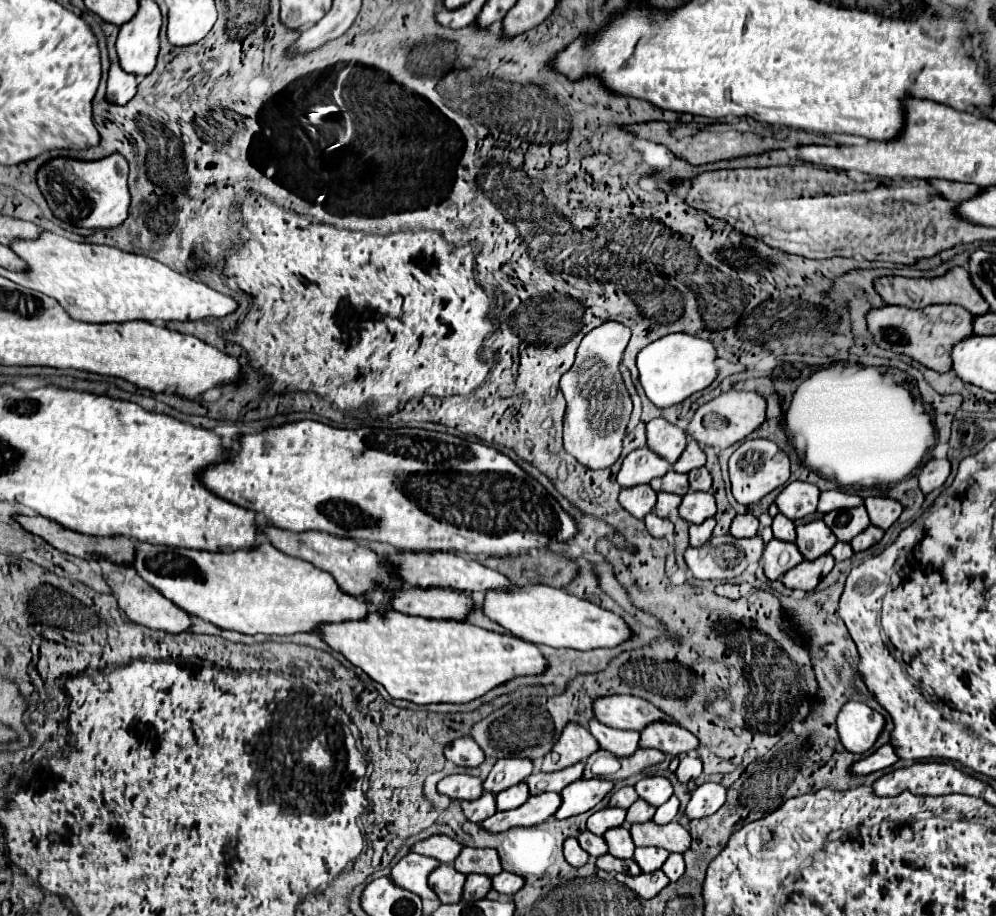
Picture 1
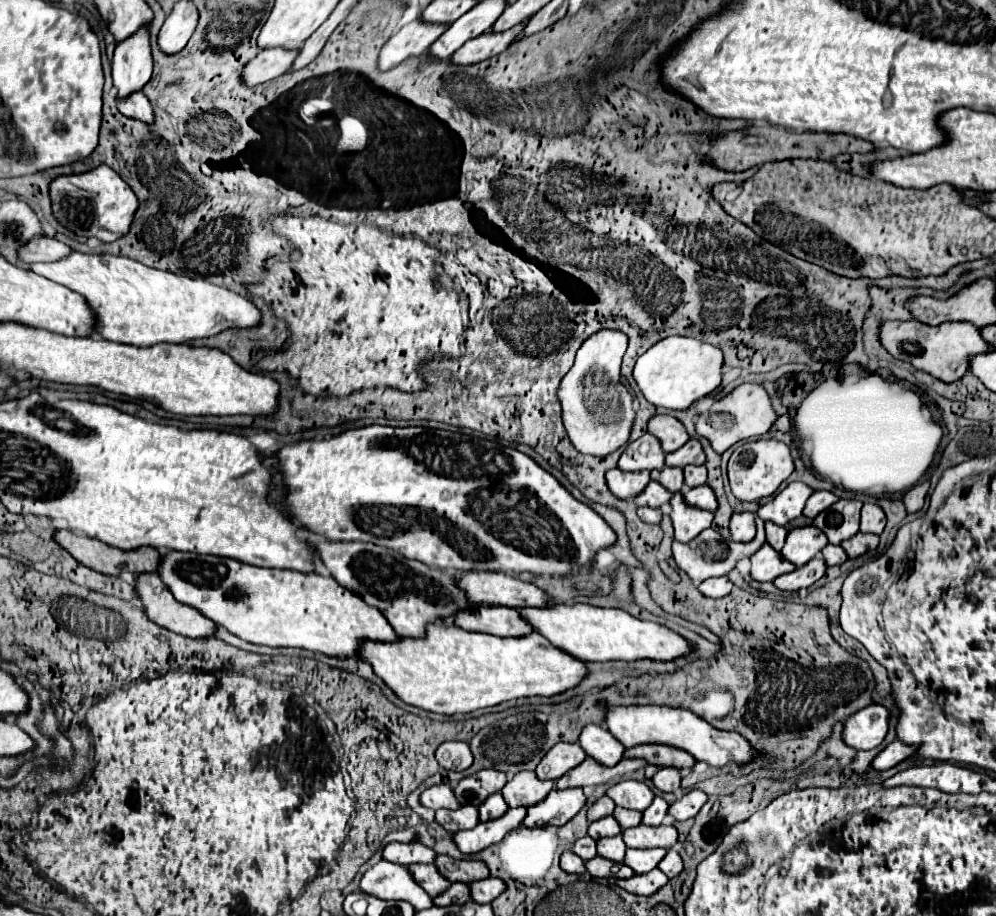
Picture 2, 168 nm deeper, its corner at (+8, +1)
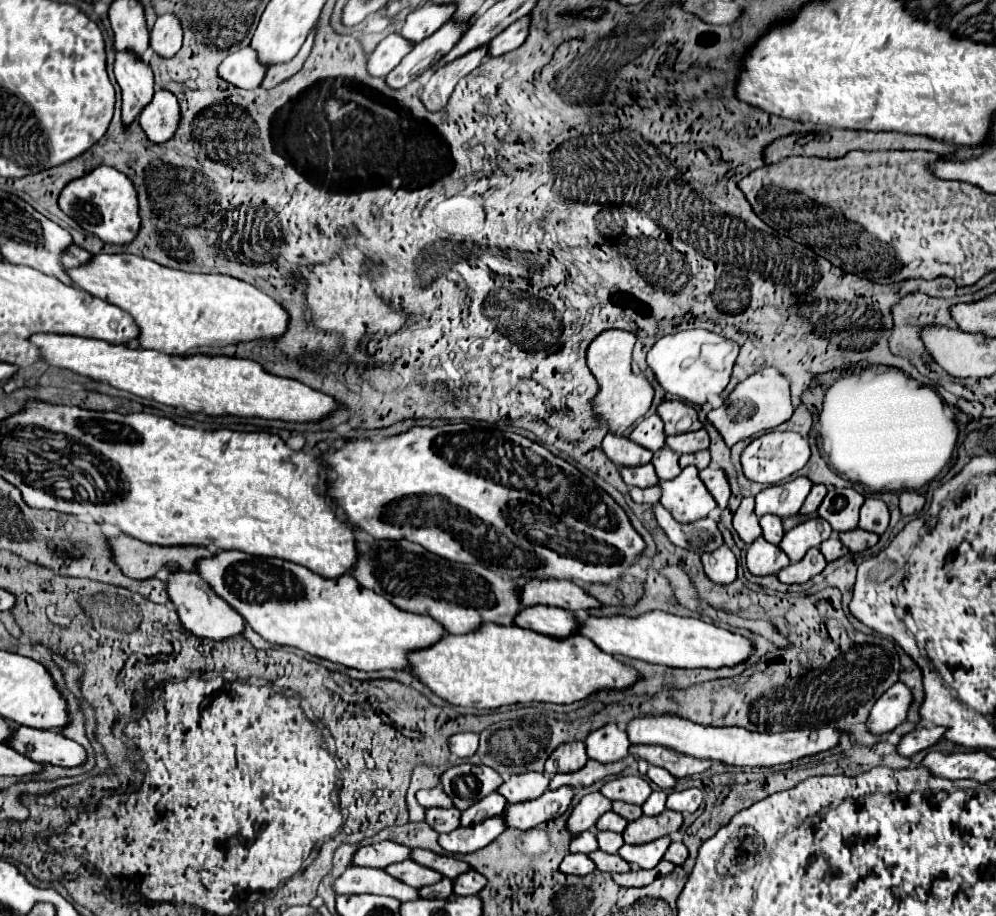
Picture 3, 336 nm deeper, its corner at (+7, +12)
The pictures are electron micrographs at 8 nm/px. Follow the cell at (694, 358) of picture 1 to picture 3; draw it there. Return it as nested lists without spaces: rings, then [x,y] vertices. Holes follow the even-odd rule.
[[[691,329],[661,337],[651,347],[647,355],[647,365],[653,369],[661,387],[667,393],[687,399],[689,403],[701,405],[707,401],[709,395],[719,395],[729,385],[737,355],[739,355],[739,345],[735,341],[705,329]]]

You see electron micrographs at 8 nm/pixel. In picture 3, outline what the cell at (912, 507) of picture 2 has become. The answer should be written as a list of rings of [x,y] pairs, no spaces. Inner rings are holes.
[[[903,491],[901,497],[899,497],[899,509],[901,509],[901,515],[913,515],[913,513],[919,513],[925,505],[925,497],[919,495],[917,491]]]

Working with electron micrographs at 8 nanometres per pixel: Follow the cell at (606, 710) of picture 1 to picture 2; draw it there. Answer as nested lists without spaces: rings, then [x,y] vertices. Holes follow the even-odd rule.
[[[608,706],[604,726],[626,746],[638,744],[670,744],[676,748],[684,748],[696,760],[706,762],[708,766],[726,766],[730,758],[736,758],[738,764],[750,762],[756,752],[738,732],[724,732],[710,726],[702,716],[672,706]]]

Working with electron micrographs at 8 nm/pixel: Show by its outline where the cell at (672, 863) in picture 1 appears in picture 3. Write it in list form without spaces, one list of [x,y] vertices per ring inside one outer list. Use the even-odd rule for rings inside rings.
[[[671,843],[667,853],[665,853],[665,859],[675,863],[675,865],[685,863],[685,859],[687,859],[687,847],[683,843]]]

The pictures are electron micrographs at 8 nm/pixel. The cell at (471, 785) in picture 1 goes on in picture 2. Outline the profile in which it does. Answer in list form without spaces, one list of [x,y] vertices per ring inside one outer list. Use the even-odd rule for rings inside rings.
[[[434,784],[434,786],[426,788],[420,796],[420,802],[428,808],[434,808],[434,810],[438,810],[438,808],[456,810],[460,806],[450,784]]]

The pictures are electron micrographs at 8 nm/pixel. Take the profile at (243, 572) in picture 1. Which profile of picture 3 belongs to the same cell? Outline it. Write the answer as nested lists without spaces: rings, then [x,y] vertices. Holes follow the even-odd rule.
[[[221,551],[217,553],[217,557],[211,557],[209,561],[201,561],[197,569],[199,575],[203,575],[209,581],[209,585],[215,589],[215,593],[225,597],[225,601],[229,601],[229,605],[233,605],[233,609],[237,609],[245,617],[245,621],[269,643],[297,647],[307,655],[327,659],[331,663],[341,663],[349,669],[409,671],[407,655],[439,643],[445,635],[445,629],[439,621],[427,615],[417,615],[397,609],[385,597],[361,587],[357,579],[349,573],[333,581],[315,575],[313,571],[291,561],[257,557],[243,551]]]

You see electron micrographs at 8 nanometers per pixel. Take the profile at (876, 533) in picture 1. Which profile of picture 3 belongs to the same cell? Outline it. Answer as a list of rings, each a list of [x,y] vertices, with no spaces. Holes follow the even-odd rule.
[[[853,529],[853,531],[839,533],[839,539],[841,539],[841,543],[851,553],[859,553],[859,551],[865,551],[865,549],[873,547],[879,541],[879,535],[869,533],[869,531],[863,531],[863,529]]]

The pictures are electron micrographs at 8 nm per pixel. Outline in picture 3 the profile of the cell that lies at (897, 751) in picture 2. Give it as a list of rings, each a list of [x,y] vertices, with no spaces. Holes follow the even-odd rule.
[[[921,727],[921,729],[915,729],[911,733],[907,733],[901,743],[899,743],[899,753],[905,755],[905,757],[911,757],[935,743],[941,741],[945,733],[945,727],[935,727],[935,729],[927,729],[927,727]]]

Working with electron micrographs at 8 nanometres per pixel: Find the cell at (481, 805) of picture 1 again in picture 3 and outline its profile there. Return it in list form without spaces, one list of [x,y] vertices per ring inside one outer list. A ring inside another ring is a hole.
[[[427,809],[425,811],[425,821],[437,831],[437,833],[451,833],[453,829],[459,827],[459,809]]]

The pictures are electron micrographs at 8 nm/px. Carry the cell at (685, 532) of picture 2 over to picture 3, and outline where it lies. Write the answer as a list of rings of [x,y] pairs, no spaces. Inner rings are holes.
[[[693,465],[685,467],[675,479],[661,481],[659,485],[663,489],[661,505],[665,505],[681,523],[703,519],[717,507],[711,493],[699,479],[697,467]]]

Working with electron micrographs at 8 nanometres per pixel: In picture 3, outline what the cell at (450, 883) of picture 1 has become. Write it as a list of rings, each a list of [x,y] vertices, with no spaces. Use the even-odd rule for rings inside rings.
[[[405,859],[401,863],[393,863],[393,865],[385,867],[385,871],[391,877],[397,877],[401,883],[405,883],[409,887],[415,887],[415,889],[421,889],[425,885],[433,885],[435,881],[443,879],[441,873],[437,873],[433,869],[427,869],[423,865],[417,865],[411,859]]]

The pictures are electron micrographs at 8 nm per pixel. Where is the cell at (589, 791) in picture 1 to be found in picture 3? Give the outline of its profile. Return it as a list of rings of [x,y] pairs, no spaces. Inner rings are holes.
[[[561,787],[557,791],[547,791],[541,797],[517,805],[509,805],[503,811],[503,821],[505,827],[513,829],[531,829],[543,821],[555,819],[563,815],[571,803],[573,789],[571,787]]]

